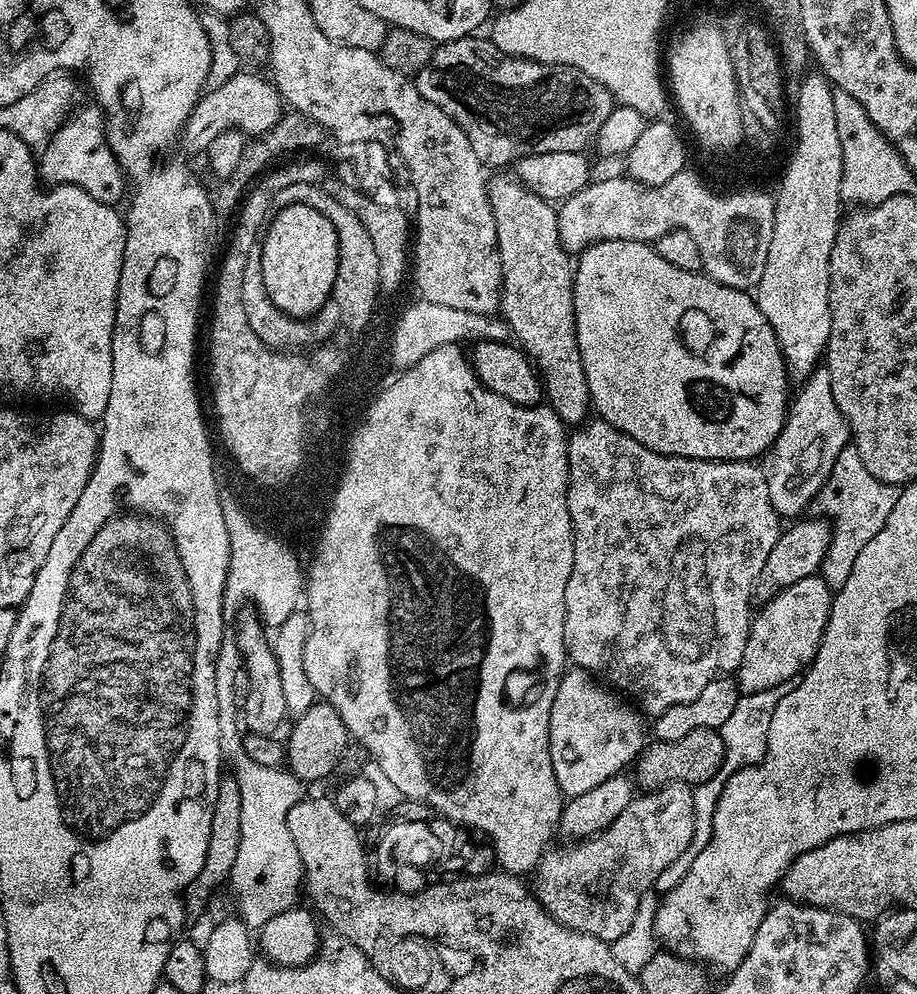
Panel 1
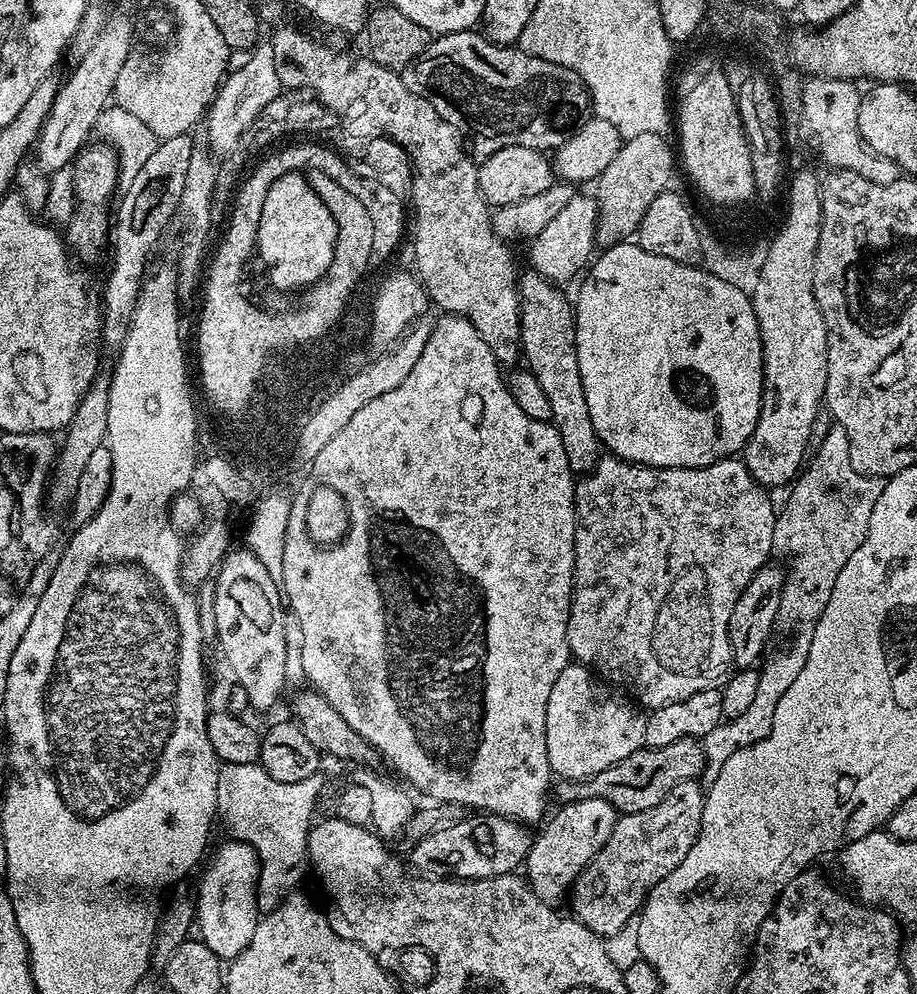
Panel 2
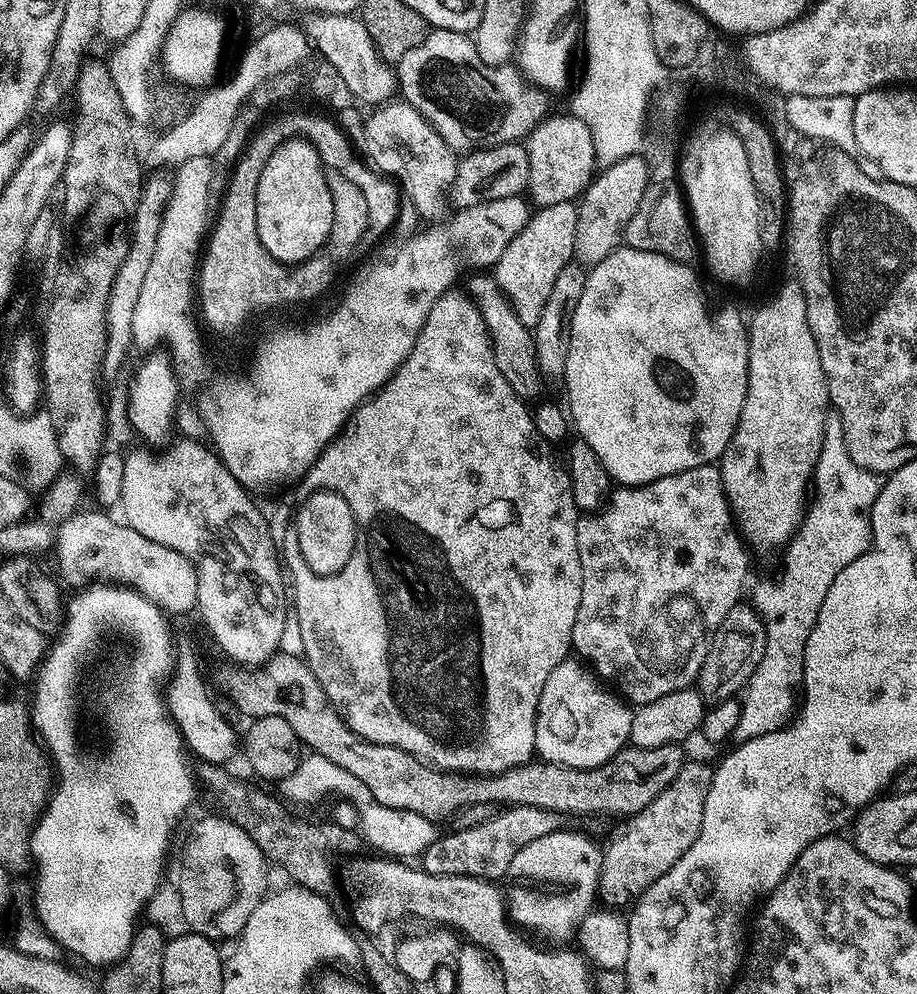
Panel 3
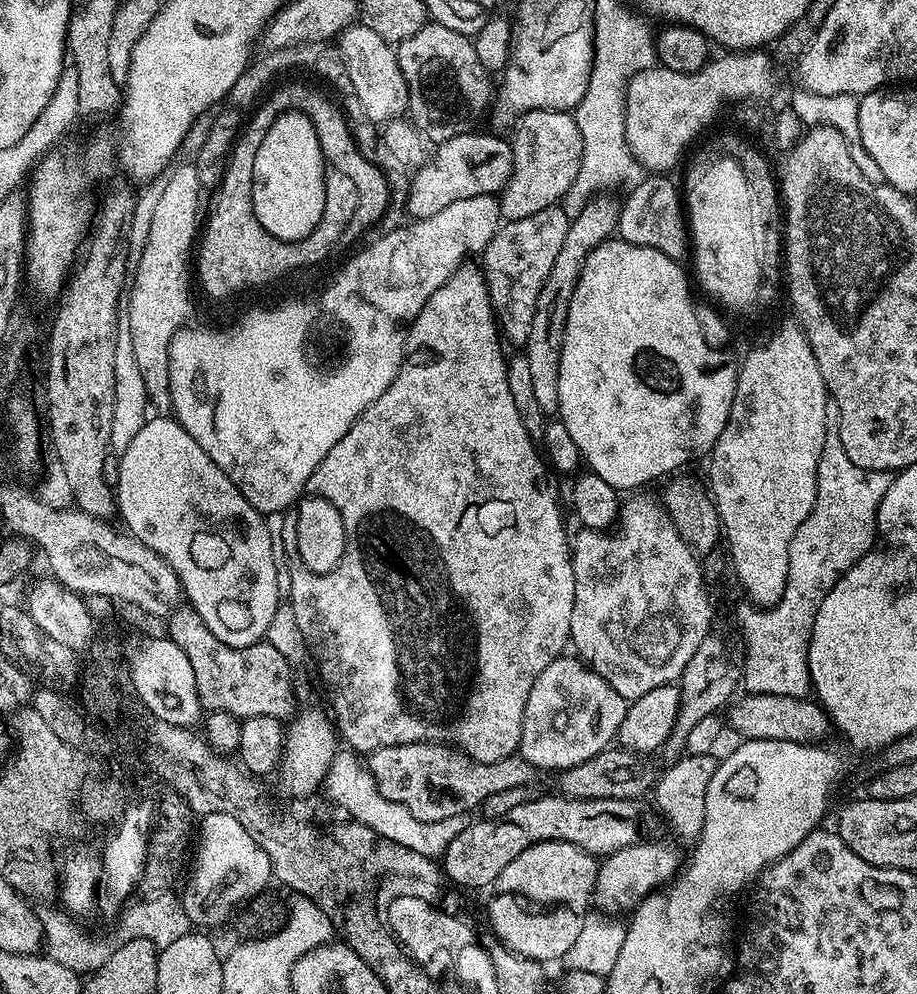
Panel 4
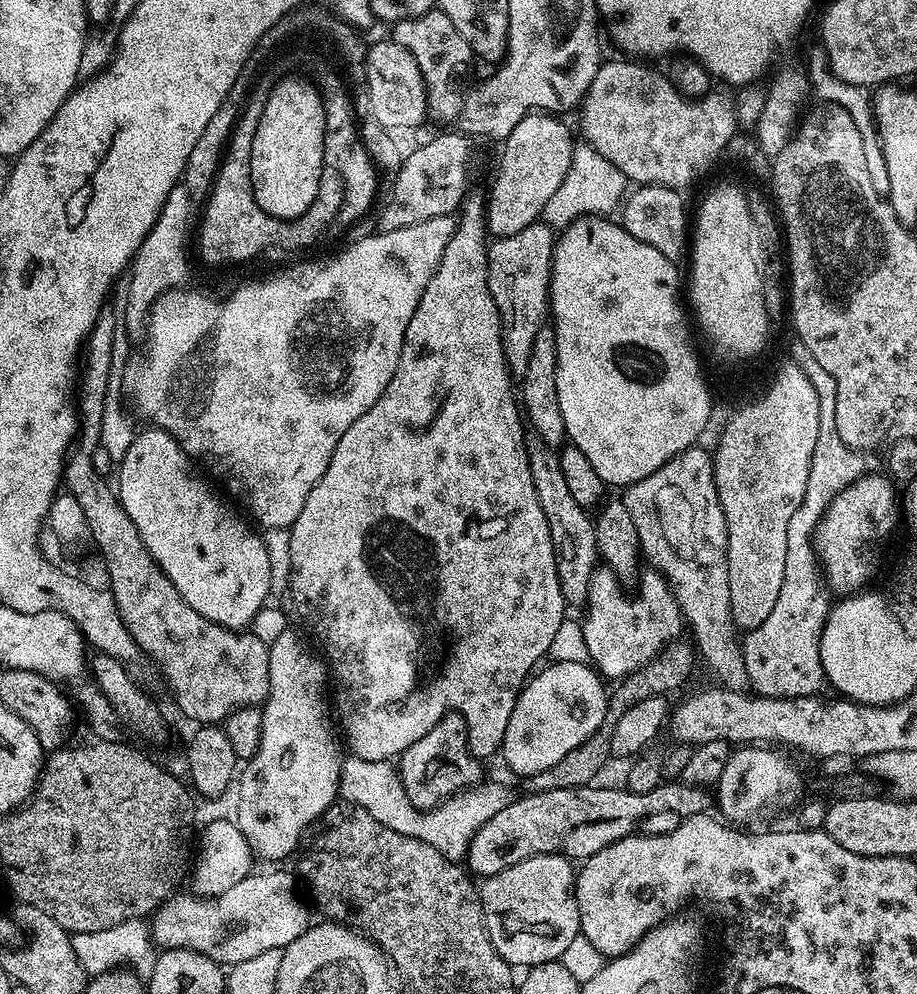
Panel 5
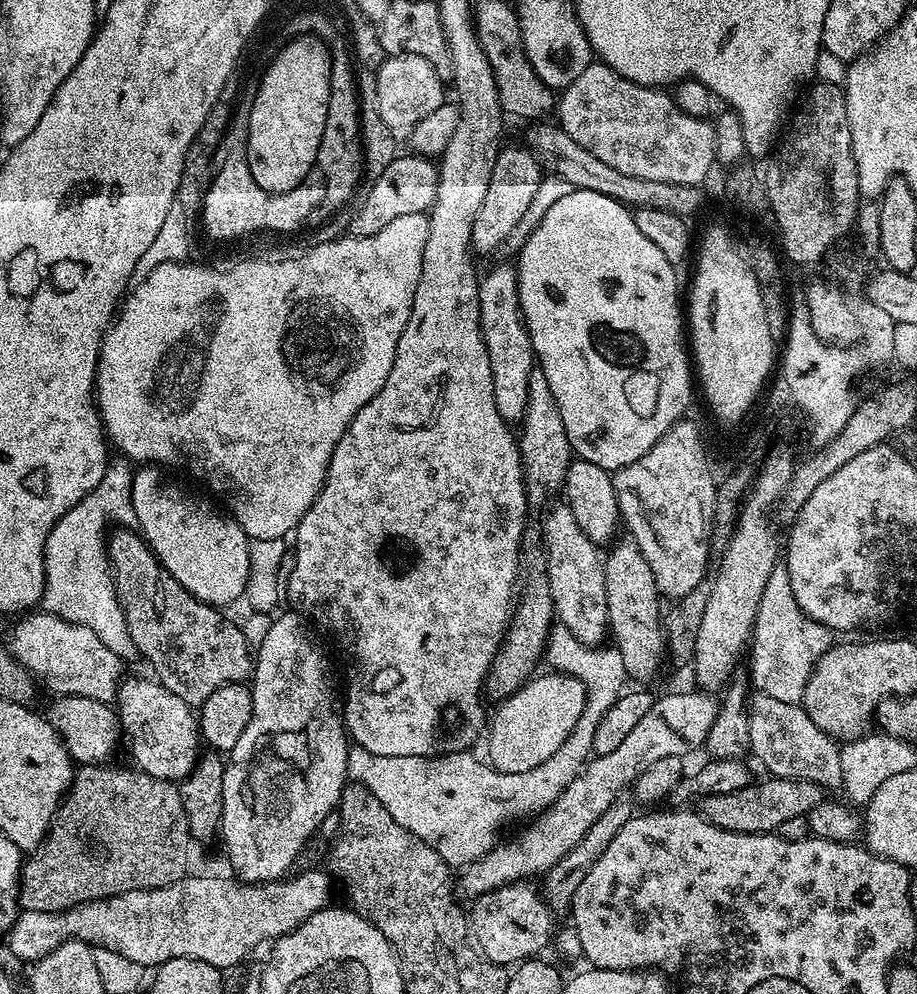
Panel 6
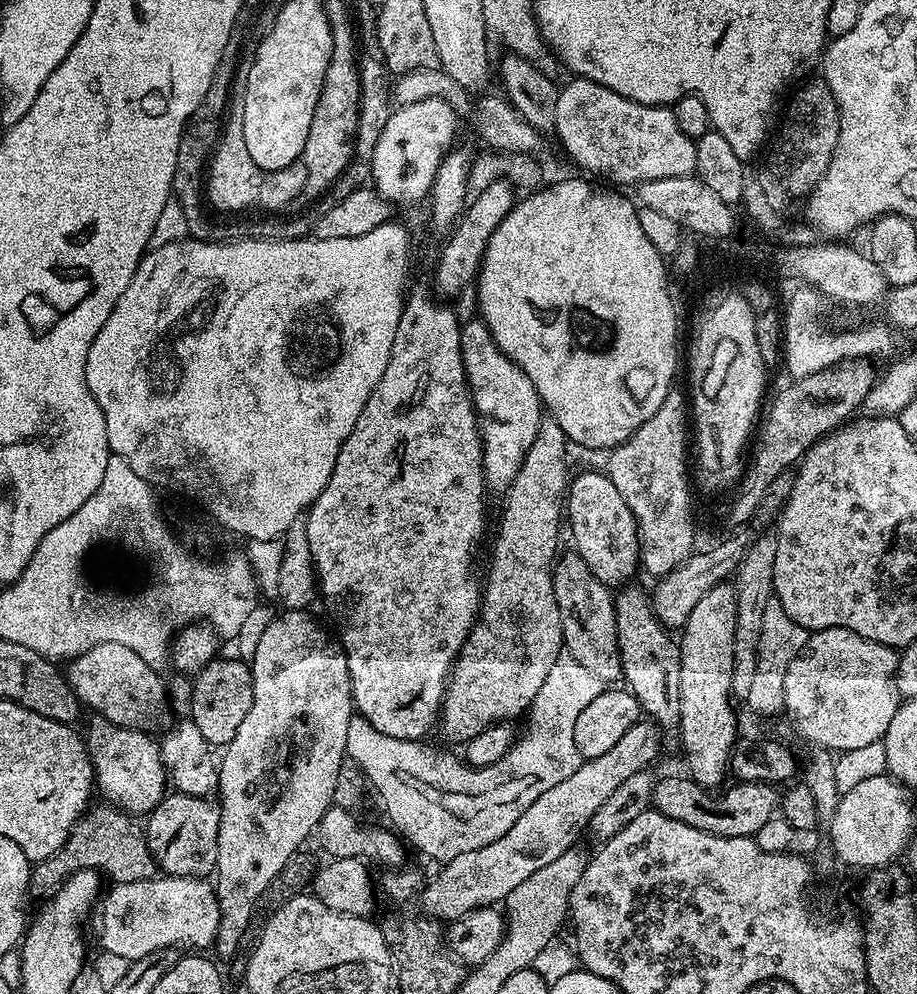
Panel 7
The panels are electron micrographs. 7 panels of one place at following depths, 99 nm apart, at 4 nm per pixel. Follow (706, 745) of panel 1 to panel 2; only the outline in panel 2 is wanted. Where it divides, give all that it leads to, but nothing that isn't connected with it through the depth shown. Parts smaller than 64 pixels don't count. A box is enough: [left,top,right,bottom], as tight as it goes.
[554,737,705,814]

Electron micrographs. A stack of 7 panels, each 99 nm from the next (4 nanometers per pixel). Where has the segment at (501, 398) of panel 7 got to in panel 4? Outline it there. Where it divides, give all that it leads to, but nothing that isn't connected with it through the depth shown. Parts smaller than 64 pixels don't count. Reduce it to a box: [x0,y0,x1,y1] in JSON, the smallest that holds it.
[482,207,570,345]

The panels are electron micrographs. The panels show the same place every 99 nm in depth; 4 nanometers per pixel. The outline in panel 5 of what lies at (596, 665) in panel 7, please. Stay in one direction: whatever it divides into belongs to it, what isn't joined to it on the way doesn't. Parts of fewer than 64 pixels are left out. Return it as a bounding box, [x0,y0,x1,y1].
[524,428,599,606]

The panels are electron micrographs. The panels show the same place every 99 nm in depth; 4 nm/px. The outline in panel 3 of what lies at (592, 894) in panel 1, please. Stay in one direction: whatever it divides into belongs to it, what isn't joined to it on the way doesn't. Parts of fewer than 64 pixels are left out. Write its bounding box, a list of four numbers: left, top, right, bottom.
[598,763,713,910]

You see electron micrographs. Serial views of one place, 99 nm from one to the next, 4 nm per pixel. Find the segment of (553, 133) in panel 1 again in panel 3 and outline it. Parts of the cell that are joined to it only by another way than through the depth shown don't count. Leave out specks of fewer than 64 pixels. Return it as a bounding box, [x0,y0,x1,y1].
[394,28,550,154]

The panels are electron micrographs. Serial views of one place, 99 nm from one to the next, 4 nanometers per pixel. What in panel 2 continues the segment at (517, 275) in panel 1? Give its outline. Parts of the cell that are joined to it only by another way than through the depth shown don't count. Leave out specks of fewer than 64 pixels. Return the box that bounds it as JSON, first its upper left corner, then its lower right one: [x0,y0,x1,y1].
[518,270,602,474]

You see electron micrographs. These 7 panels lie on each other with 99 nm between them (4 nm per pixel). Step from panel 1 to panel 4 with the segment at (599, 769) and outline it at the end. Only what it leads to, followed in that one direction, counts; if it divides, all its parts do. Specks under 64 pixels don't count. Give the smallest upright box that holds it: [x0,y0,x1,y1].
[518,656,628,772]

